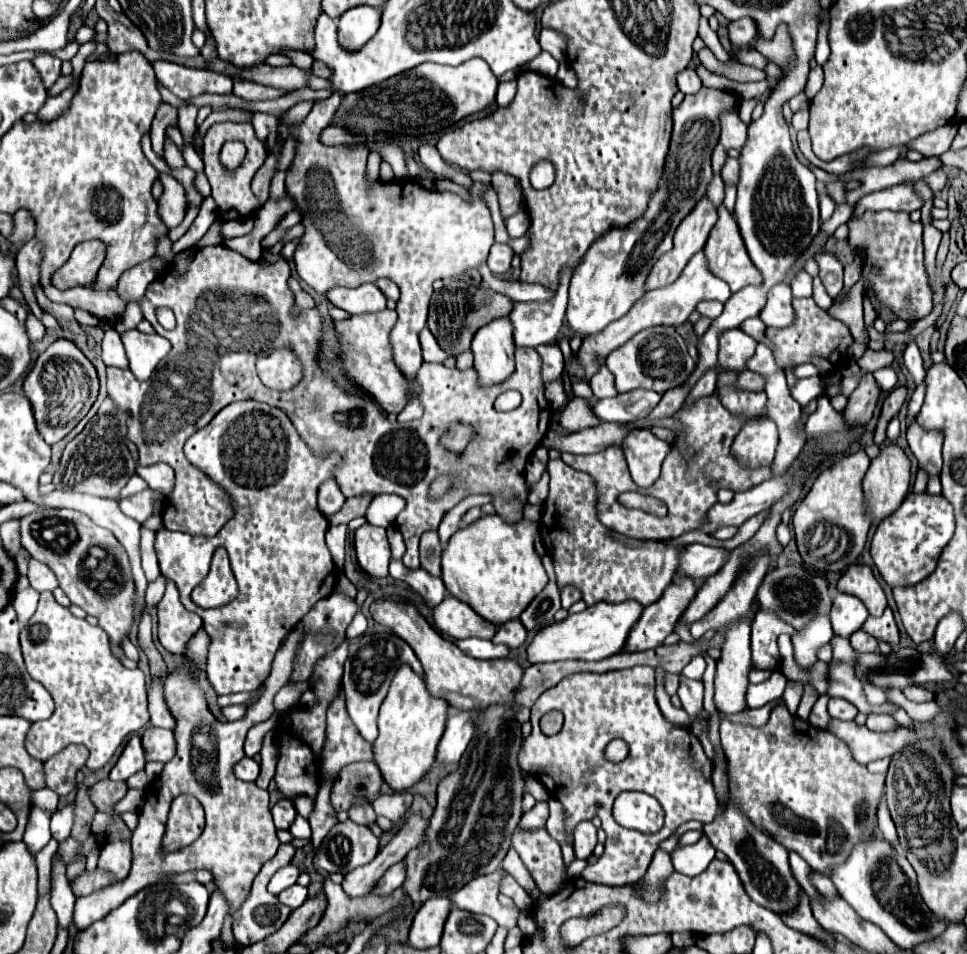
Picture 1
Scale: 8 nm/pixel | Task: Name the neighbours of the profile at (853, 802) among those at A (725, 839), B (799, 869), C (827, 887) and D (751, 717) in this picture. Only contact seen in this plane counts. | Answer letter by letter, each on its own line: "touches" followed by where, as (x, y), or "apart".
A: touches (756, 825)
B: touches (802, 858)
C: touches (820, 873)
D: touches (756, 725)

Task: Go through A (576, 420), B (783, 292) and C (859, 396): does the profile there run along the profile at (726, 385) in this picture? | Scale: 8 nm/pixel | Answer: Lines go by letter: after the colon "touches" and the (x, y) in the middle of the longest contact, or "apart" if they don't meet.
A: apart
B: apart
C: apart

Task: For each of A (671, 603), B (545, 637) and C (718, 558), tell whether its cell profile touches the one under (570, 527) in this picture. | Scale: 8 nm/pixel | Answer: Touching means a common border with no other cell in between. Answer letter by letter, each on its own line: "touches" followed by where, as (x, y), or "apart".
A: touches (661, 593)
B: touches (618, 602)
C: touches (678, 560)

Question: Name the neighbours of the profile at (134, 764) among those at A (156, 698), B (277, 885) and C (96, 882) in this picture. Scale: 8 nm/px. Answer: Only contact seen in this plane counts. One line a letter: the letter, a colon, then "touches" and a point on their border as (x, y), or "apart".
A: apart
B: apart
C: apart

